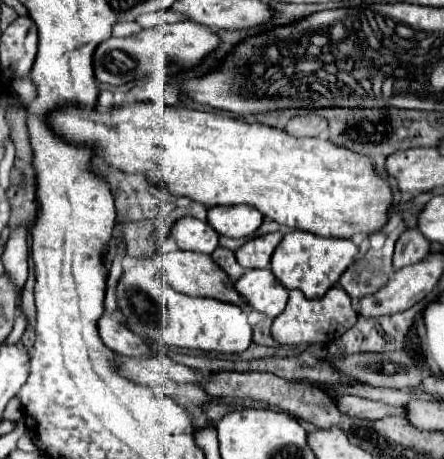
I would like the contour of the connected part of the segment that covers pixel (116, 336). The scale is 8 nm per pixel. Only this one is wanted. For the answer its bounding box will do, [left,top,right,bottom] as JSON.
[99,314,151,356]

